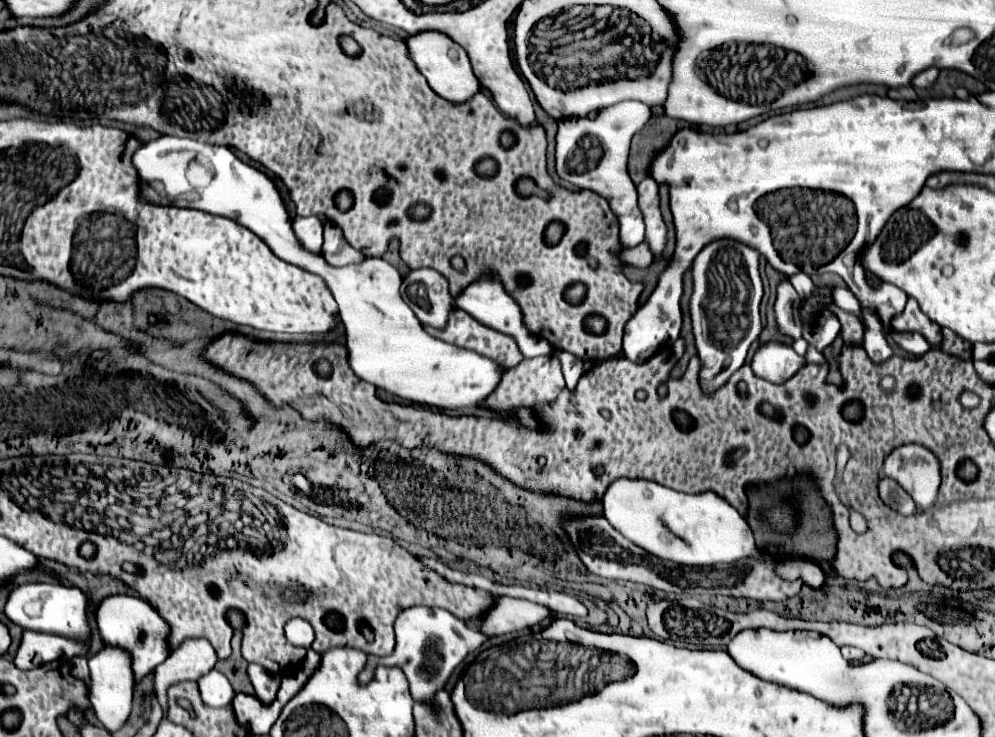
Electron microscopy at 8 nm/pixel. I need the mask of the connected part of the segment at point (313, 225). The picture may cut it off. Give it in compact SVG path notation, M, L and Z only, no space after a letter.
M296 216L293 220L293 230L297 234L297 238L301 240L301 244L307 250L313 252L321 252L321 244L323 244L324 227L323 222L317 216L299 217Z

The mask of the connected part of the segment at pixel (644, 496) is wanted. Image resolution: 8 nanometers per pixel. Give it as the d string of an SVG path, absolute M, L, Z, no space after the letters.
M617 478L609 484L601 502L613 528L657 558L685 566L713 566L741 560L741 556L759 556L745 518L713 490L689 496L657 484L653 488L651 480Z

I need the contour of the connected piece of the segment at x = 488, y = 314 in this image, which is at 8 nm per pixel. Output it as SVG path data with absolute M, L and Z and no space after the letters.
M488 277L477 280L475 284L471 282L465 288L465 292L461 292L461 296L455 298L455 304L459 308L463 308L465 312L469 312L473 318L477 318L481 324L485 324L485 326L489 326L489 328L493 328L493 330L497 330L501 334L511 336L517 342L517 346L519 346L519 350L521 350L521 354L525 358L553 354L553 346L543 336L537 336L537 334L533 334L533 332L527 330L519 304L511 298L498 280Z

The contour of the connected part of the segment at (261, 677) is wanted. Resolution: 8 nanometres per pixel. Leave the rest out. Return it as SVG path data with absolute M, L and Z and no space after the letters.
M249 664L247 674L249 674L249 680L251 680L253 688L255 688L257 700L261 700L265 706L269 706L275 700L281 676L273 676L273 674L265 672L259 664Z

